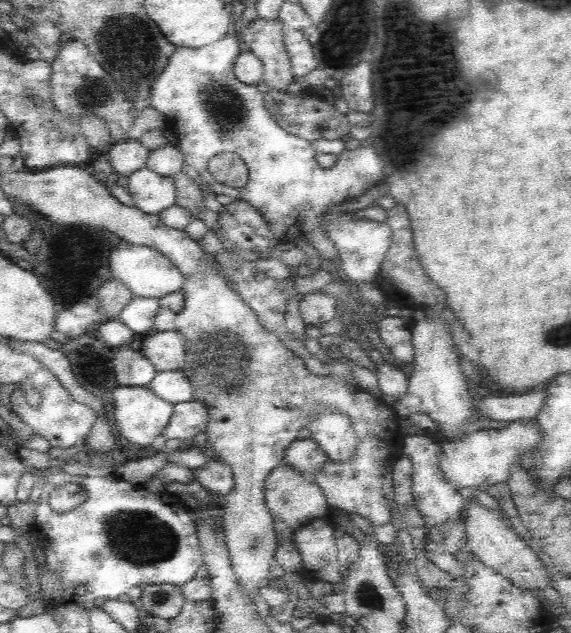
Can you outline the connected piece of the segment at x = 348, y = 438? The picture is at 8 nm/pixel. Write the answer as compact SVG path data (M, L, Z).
M324 411L314 417L306 427L310 429L310 437L324 450L329 461L347 462L356 453L359 442L358 435L356 435L348 416L338 411Z

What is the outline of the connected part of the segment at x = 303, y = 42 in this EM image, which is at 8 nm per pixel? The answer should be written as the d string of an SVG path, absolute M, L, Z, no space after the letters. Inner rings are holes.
M285 31L284 46L291 58L293 72L300 83L302 77L317 68L312 45L302 31Z

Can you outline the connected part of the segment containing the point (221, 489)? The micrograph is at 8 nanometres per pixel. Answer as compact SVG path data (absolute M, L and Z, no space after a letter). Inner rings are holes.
M218 459L206 462L202 468L193 471L194 482L200 483L209 494L223 497L234 488L234 476L230 466Z

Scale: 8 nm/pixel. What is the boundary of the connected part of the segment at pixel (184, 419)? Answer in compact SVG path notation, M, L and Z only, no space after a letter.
M192 398L190 401L179 402L174 405L170 422L163 430L167 440L191 440L206 431L208 424L208 407L204 402Z

